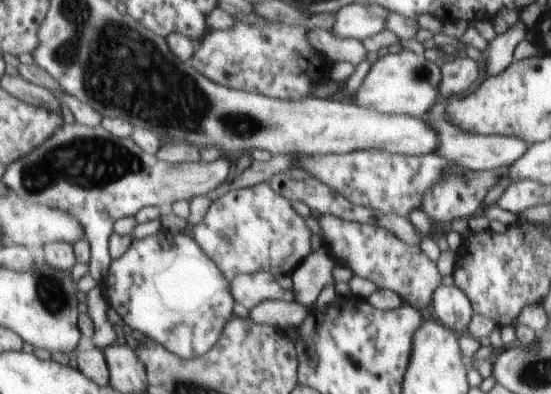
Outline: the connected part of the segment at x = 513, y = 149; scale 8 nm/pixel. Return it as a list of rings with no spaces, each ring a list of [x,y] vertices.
[[[447,97],[435,101],[434,105],[426,111],[427,127],[431,127],[431,131],[438,136],[438,143],[435,145],[433,155],[439,155],[452,164],[463,167],[470,171],[491,171],[497,170],[499,167],[508,167],[519,159],[525,151],[527,151],[527,144],[519,137],[497,137],[497,135],[473,135],[472,133],[465,133],[451,125],[446,120],[445,105],[441,105],[442,101],[446,101]]]

